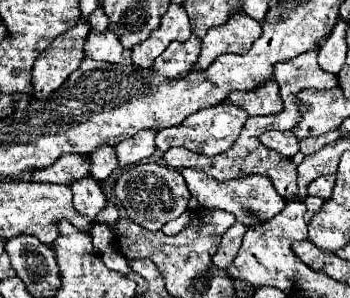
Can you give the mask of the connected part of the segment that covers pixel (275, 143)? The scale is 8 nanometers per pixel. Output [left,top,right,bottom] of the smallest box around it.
[260,131,298,159]

